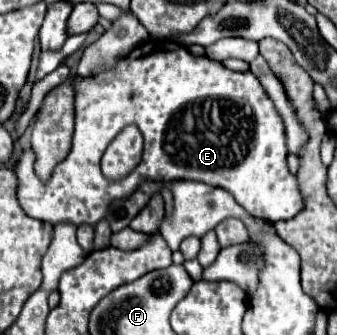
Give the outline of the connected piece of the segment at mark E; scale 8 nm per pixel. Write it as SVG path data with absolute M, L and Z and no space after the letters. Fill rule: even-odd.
M148 39L146 43L138 45L128 57L118 61L114 69L102 71L94 77L76 75L74 117L76 125L72 135L72 149L66 159L54 167L54 173L46 185L38 177L34 177L32 163L36 157L33 151L24 152L16 163L18 199L26 215L34 219L48 221L52 225L63 222L96 225L100 219L106 217L112 201L129 197L144 181L176 179L202 181L206 185L232 191L232 195L248 213L254 213L254 217L262 217L270 223L290 219L302 209L302 197L298 191L296 176L286 167L288 151L284 141L282 119L276 113L272 101L266 97L258 79L250 71L238 73L224 67L220 61L196 57L176 41ZM128 125L140 127L140 133L144 135L144 155L138 167L126 179L110 183L100 173L98 161L102 159L102 153L106 151L108 143Z

